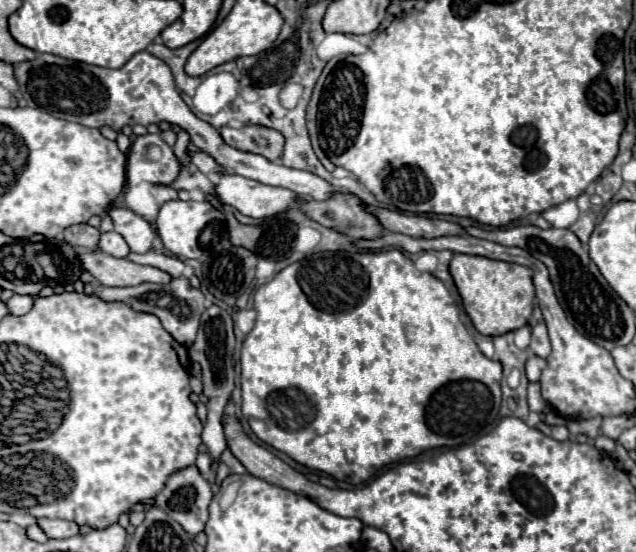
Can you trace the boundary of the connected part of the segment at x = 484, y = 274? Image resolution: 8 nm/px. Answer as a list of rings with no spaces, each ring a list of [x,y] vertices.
[[[456,253],[450,261],[450,273],[460,291],[466,313],[482,335],[502,335],[528,323],[532,315],[532,269],[506,261],[492,261],[478,255]]]

